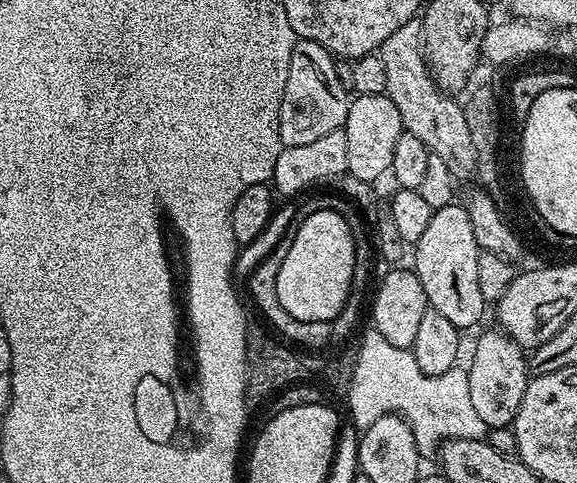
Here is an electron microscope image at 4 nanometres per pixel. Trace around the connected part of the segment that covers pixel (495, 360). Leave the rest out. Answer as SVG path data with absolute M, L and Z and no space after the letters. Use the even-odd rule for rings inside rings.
M495 331L484 332L477 338L476 349L472 352L472 364L467 365L474 411L482 417L482 422L489 430L507 428L515 421L530 379L530 364L525 349L503 331Z

